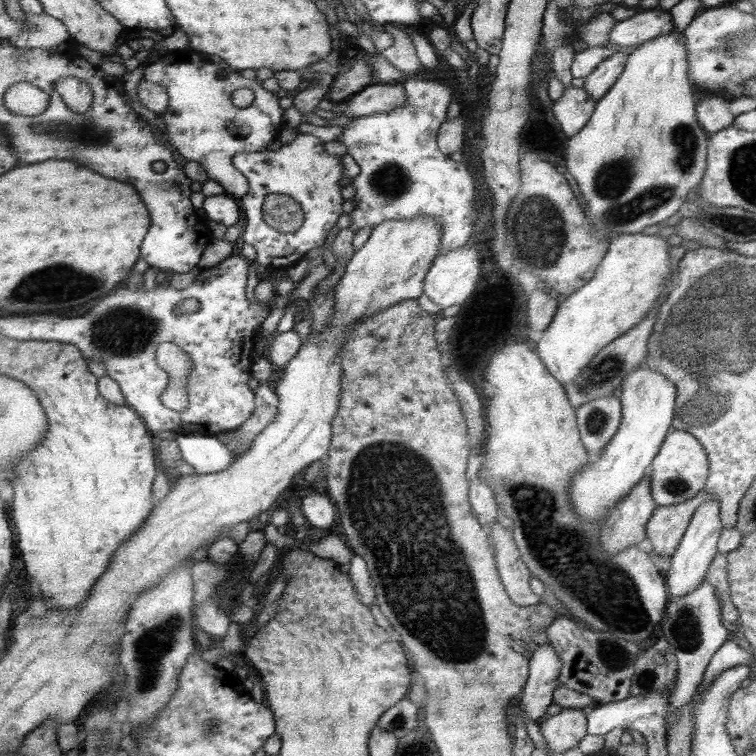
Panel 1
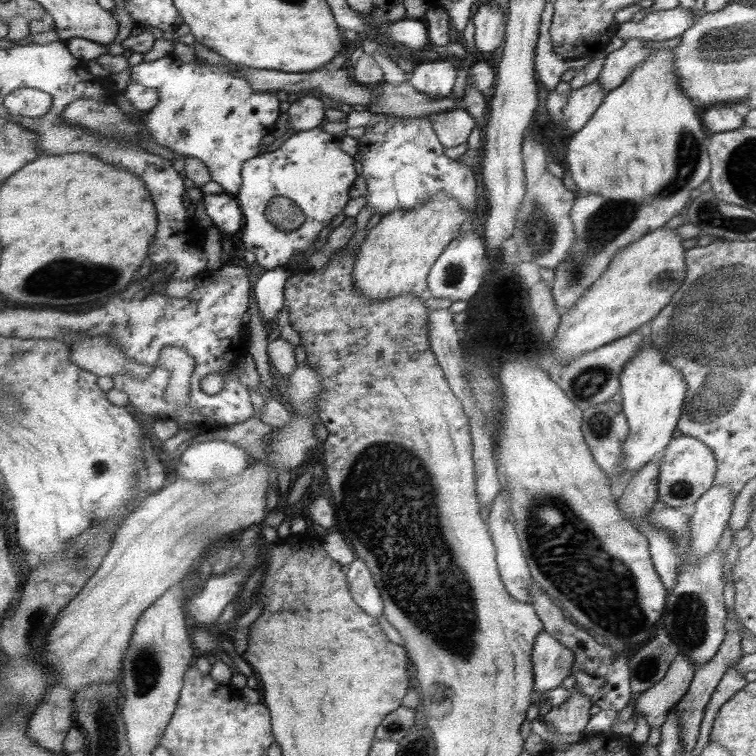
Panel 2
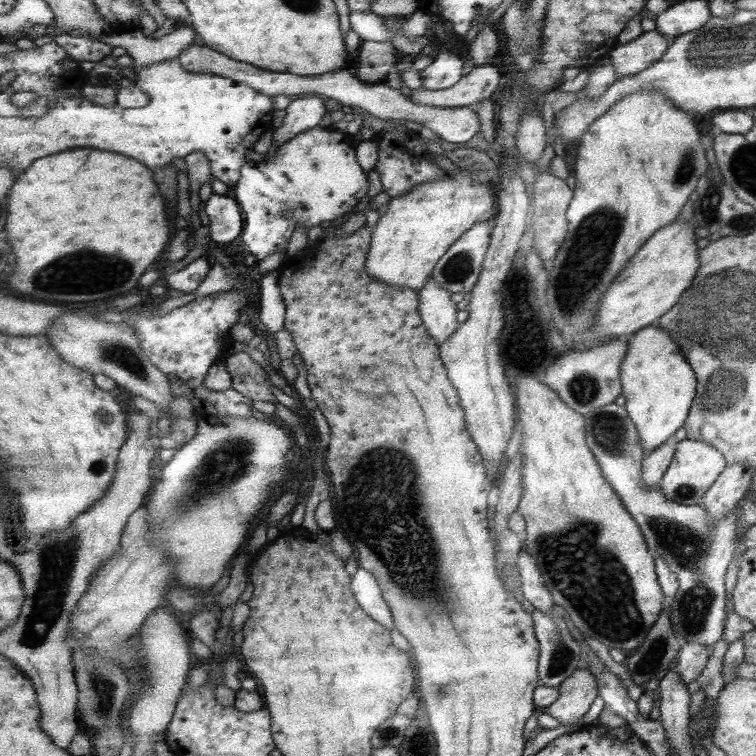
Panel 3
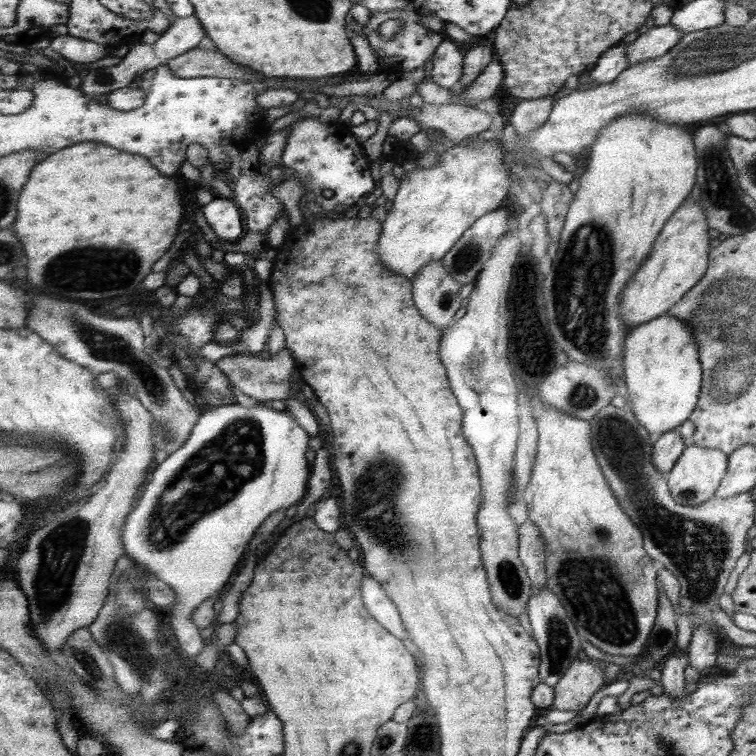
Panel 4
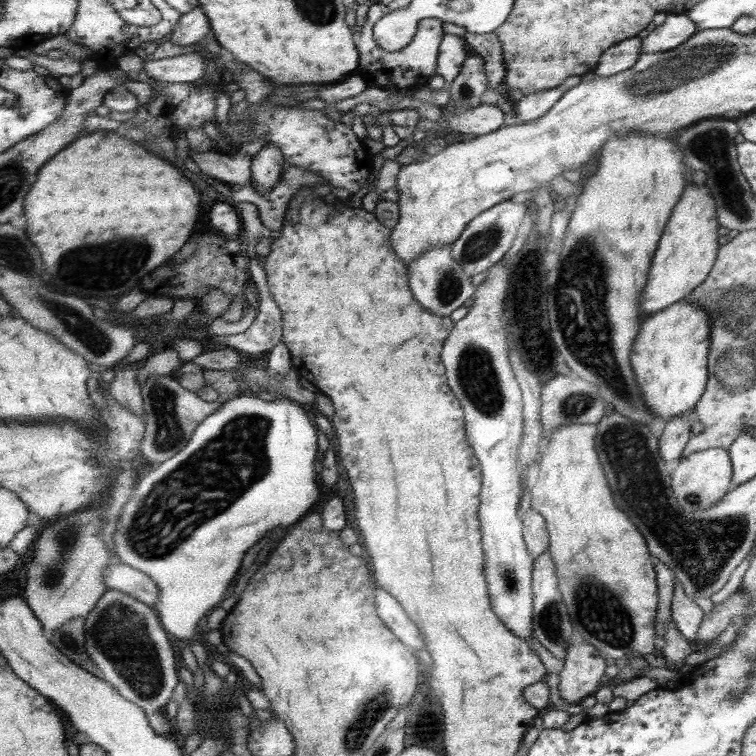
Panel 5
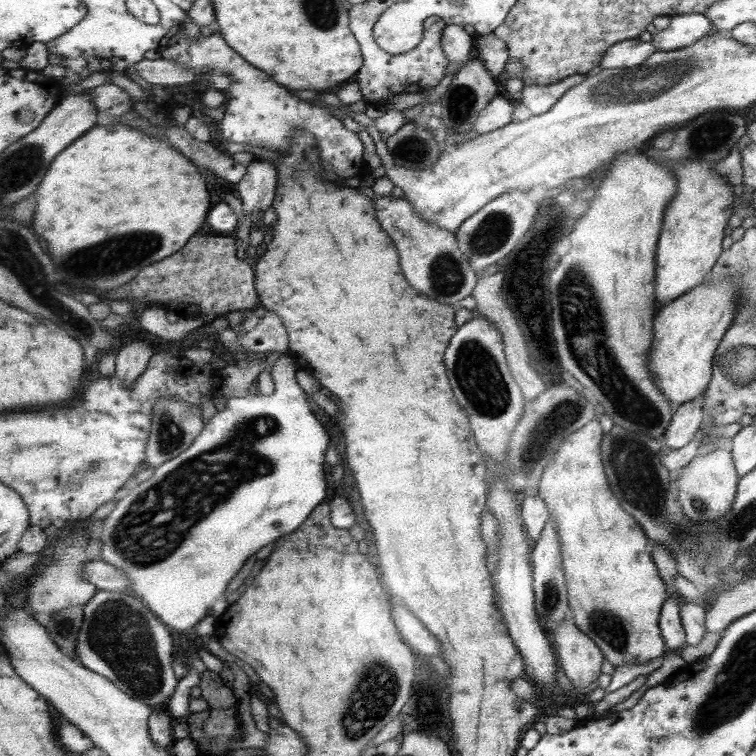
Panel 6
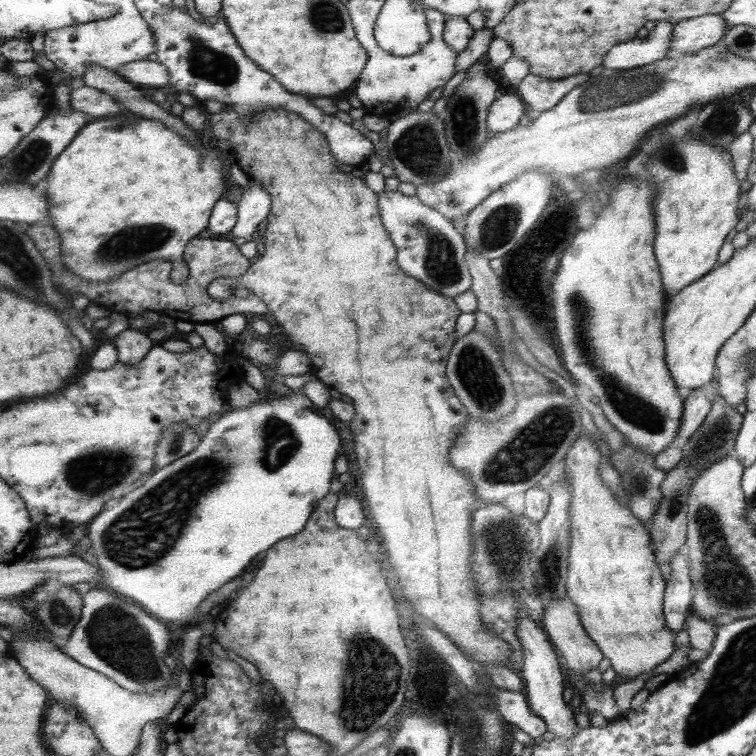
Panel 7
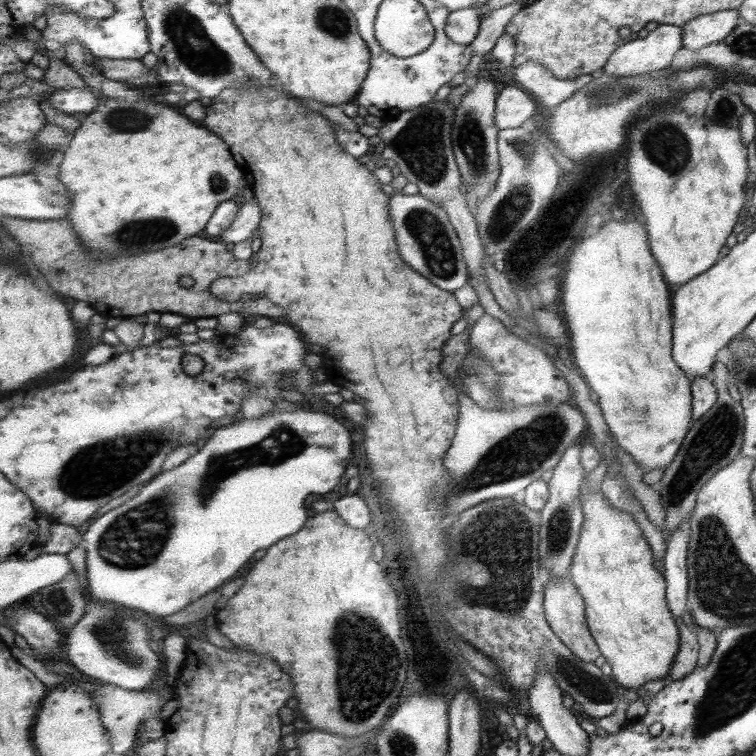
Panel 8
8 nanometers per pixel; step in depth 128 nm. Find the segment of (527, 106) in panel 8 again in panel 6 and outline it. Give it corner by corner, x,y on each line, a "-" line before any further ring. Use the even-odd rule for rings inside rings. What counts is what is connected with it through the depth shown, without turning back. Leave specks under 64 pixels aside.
496,96
488,104
488,108
480,112
475,131
479,135
484,135
497,129
503,129
504,126
514,121
513,110
515,106
511,103
510,97

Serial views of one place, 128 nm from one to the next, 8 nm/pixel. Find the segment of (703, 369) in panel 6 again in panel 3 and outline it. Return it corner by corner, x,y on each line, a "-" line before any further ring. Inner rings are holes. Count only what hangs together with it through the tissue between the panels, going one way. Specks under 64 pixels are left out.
657,324
639,329
628,339
628,353
621,367
622,396
626,399
625,407
628,410
636,427
640,430
640,437
647,453
673,441
679,428
684,428
692,410
696,396
696,378
692,364
685,354
681,353
680,344
665,329

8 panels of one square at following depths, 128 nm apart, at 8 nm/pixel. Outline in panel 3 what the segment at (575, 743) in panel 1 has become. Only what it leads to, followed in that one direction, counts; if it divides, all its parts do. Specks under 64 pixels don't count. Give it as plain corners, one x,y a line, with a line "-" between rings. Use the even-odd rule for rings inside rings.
585,662
558,689
560,697
547,707
547,715
563,726
577,724
600,693
596,676
586,668

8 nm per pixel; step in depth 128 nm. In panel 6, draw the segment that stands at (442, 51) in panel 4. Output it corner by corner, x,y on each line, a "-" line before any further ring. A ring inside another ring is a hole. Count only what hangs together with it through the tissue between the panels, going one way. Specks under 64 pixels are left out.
446,25
442,45
450,62
448,74
465,65
475,53
474,35
469,34
461,25

